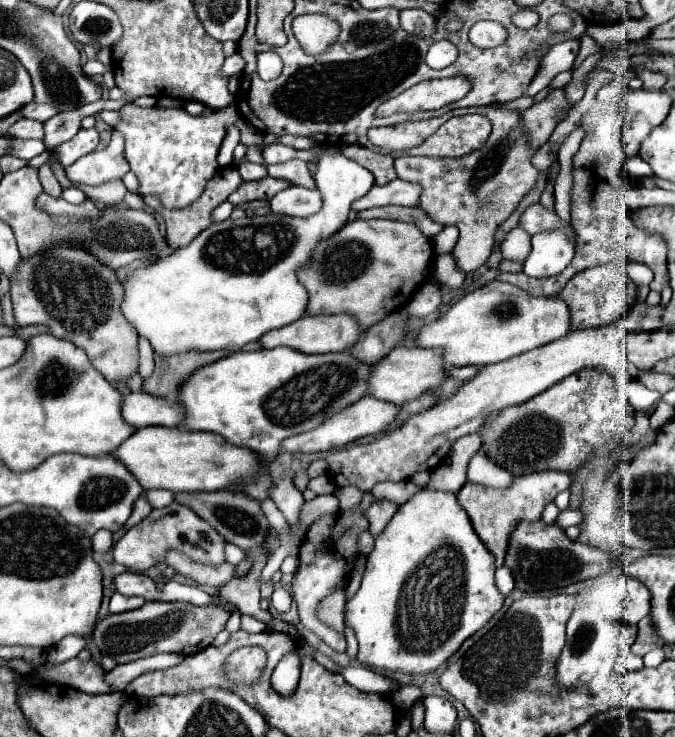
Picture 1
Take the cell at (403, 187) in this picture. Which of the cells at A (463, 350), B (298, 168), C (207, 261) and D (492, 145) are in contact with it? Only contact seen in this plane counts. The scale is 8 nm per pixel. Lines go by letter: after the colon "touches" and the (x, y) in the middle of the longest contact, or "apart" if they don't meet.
A: apart
B: apart
C: touches (362, 196)
D: touches (414, 182)

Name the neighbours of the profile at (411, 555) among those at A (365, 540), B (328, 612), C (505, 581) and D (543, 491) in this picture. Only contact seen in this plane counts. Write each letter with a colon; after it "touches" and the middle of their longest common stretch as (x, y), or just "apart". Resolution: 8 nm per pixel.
A: touches (372, 547)
B: touches (343, 613)
C: touches (495, 581)
D: touches (474, 530)

